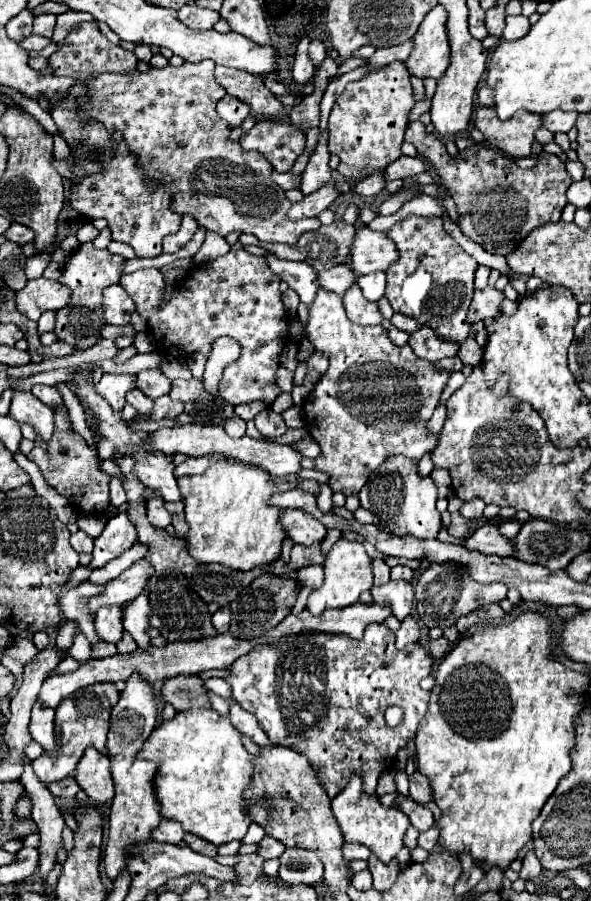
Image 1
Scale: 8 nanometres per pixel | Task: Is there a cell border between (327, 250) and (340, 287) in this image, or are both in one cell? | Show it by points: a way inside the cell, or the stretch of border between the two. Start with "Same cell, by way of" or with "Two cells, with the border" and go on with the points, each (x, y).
Two cells, with the border (316, 271), (323, 271), (335, 267), (337, 266), (337, 264), (346, 264), (349, 262)

